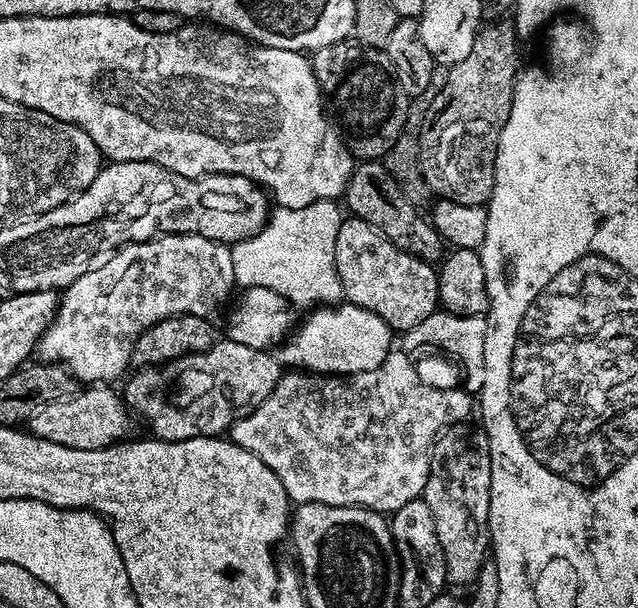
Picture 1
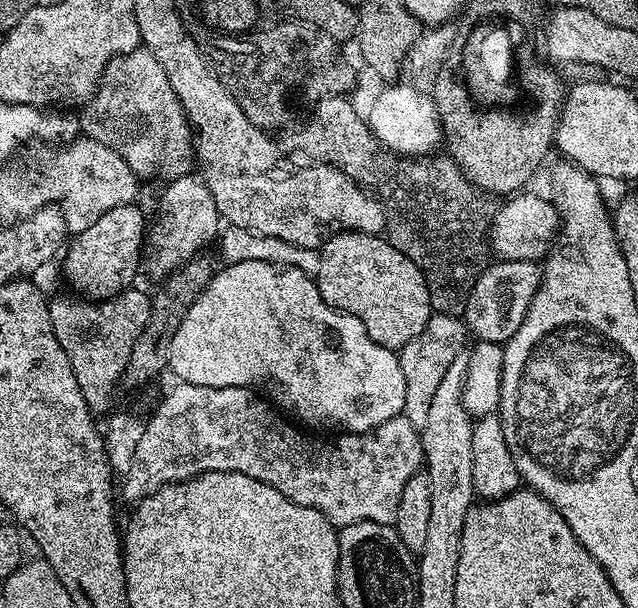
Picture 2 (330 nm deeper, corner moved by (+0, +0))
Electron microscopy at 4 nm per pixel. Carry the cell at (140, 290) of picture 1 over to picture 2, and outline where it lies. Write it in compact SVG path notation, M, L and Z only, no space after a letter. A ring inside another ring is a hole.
M181 174L175 180L167 181L164 194L160 198L160 217L156 220L156 225L151 225L146 236L146 264L152 267L152 272L159 278L167 277L169 272L175 272L185 264L187 260L192 260L195 256L201 255L205 251L204 247L208 243L215 241L222 231L222 217L218 206L214 206L214 198L210 190L205 186L203 179L199 175L187 176Z

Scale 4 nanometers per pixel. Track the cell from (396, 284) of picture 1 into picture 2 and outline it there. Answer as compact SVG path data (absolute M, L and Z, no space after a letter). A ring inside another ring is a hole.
M340 232L325 242L319 254L314 279L322 298L331 308L358 318L374 342L399 350L410 338L422 334L422 326L434 314L426 278L420 267L387 238L365 232Z

